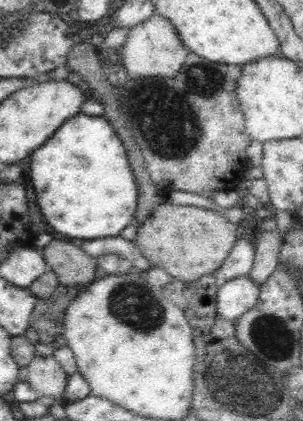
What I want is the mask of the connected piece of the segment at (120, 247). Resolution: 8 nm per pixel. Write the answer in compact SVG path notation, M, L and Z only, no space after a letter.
M121 235L84 240L79 247L90 257L98 257L103 254L118 254L122 258L129 260L133 269L141 273L145 273L151 267L149 260L136 247L136 243L126 240Z

